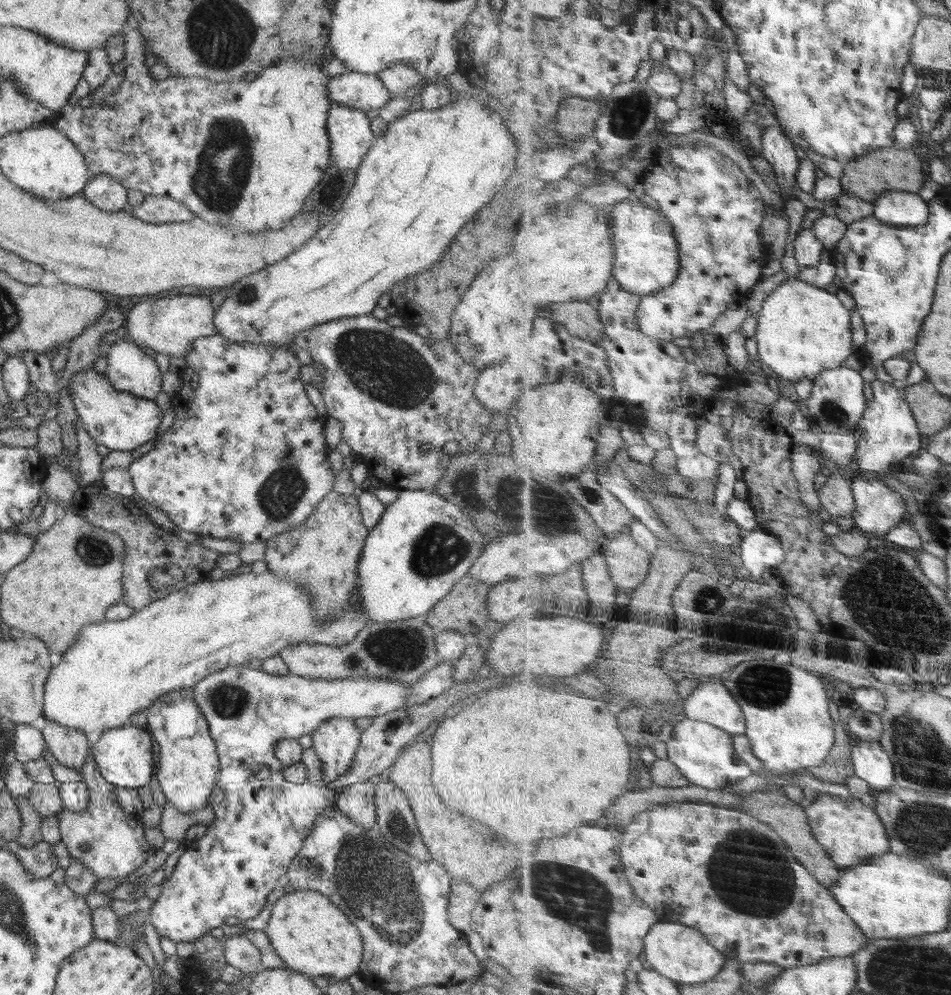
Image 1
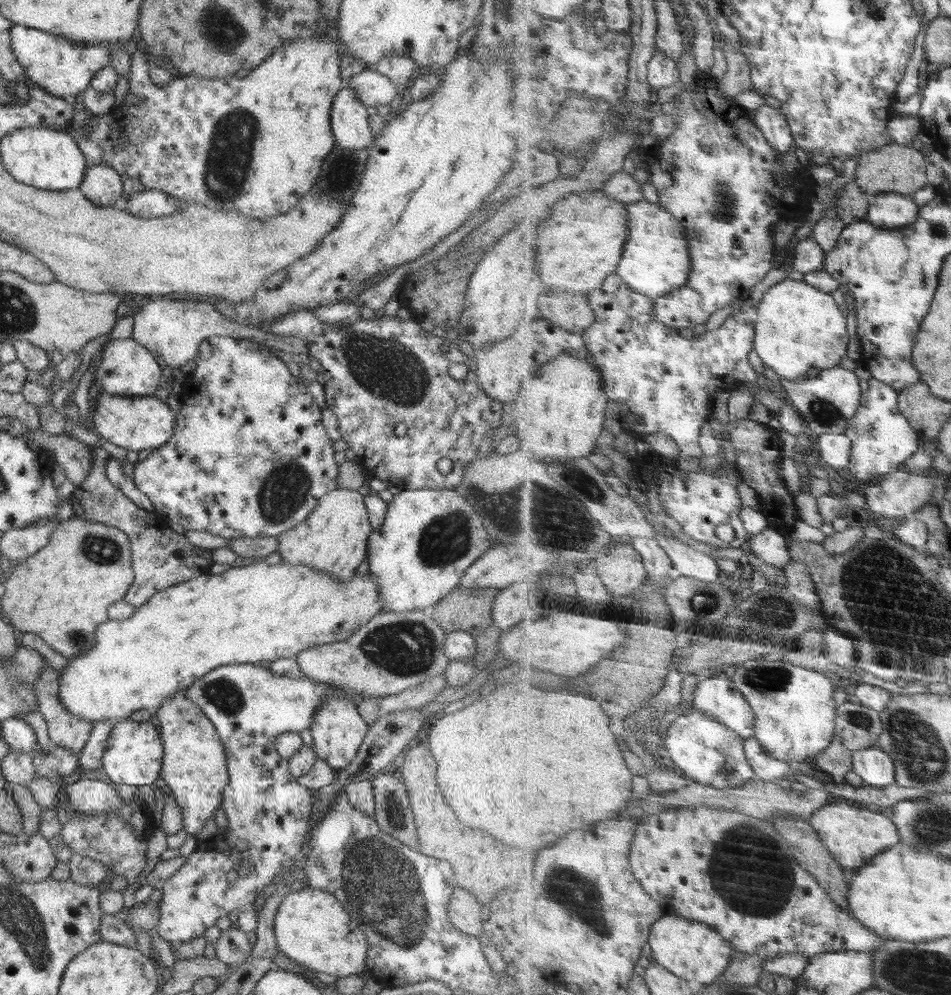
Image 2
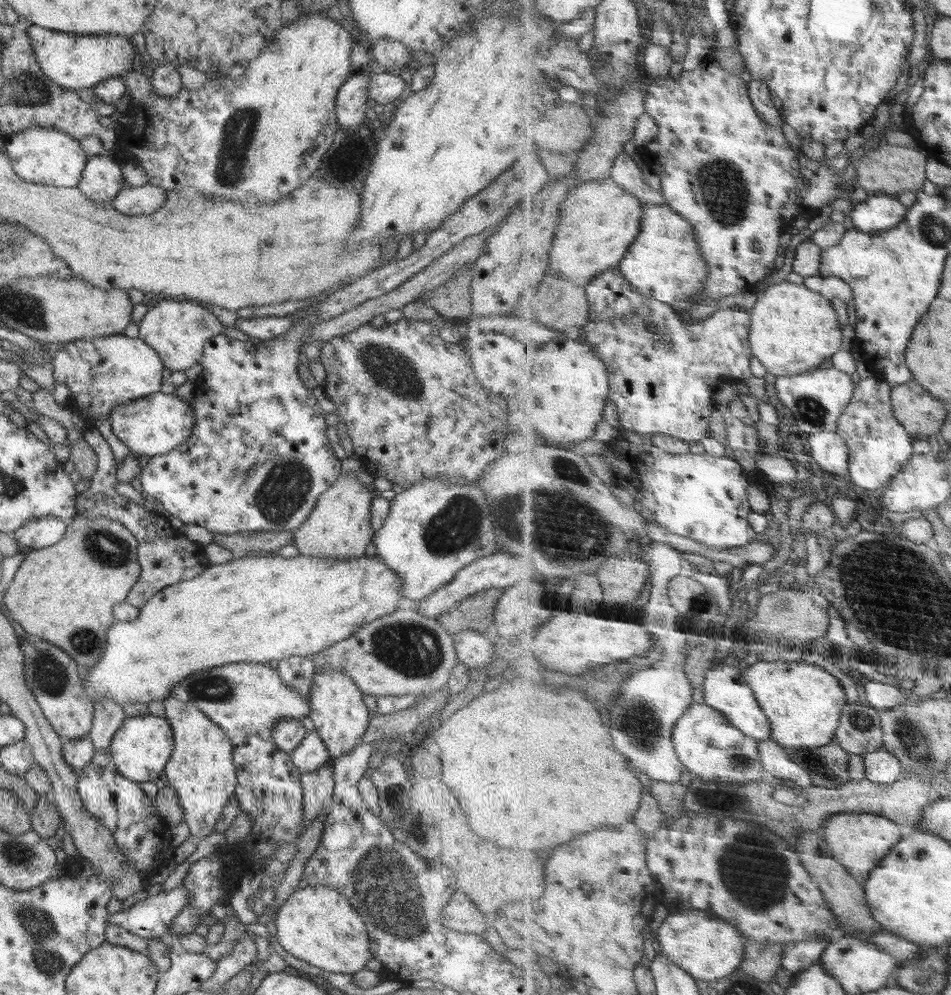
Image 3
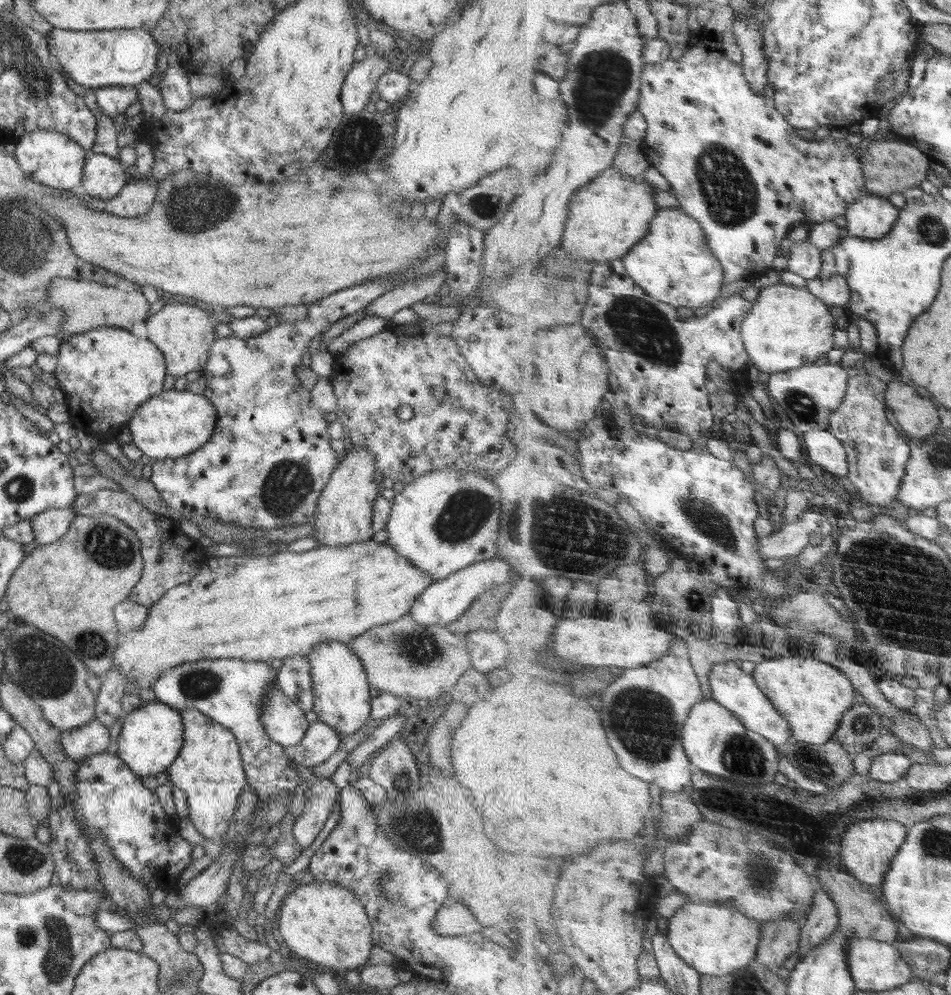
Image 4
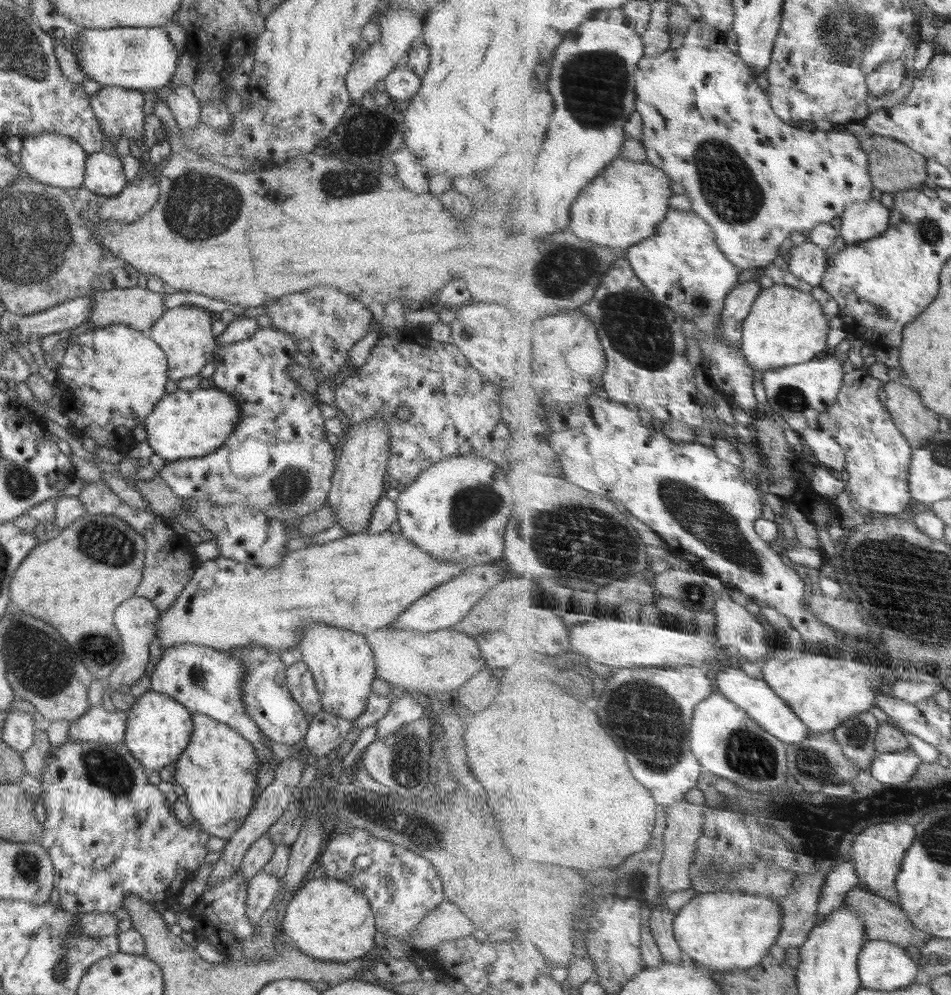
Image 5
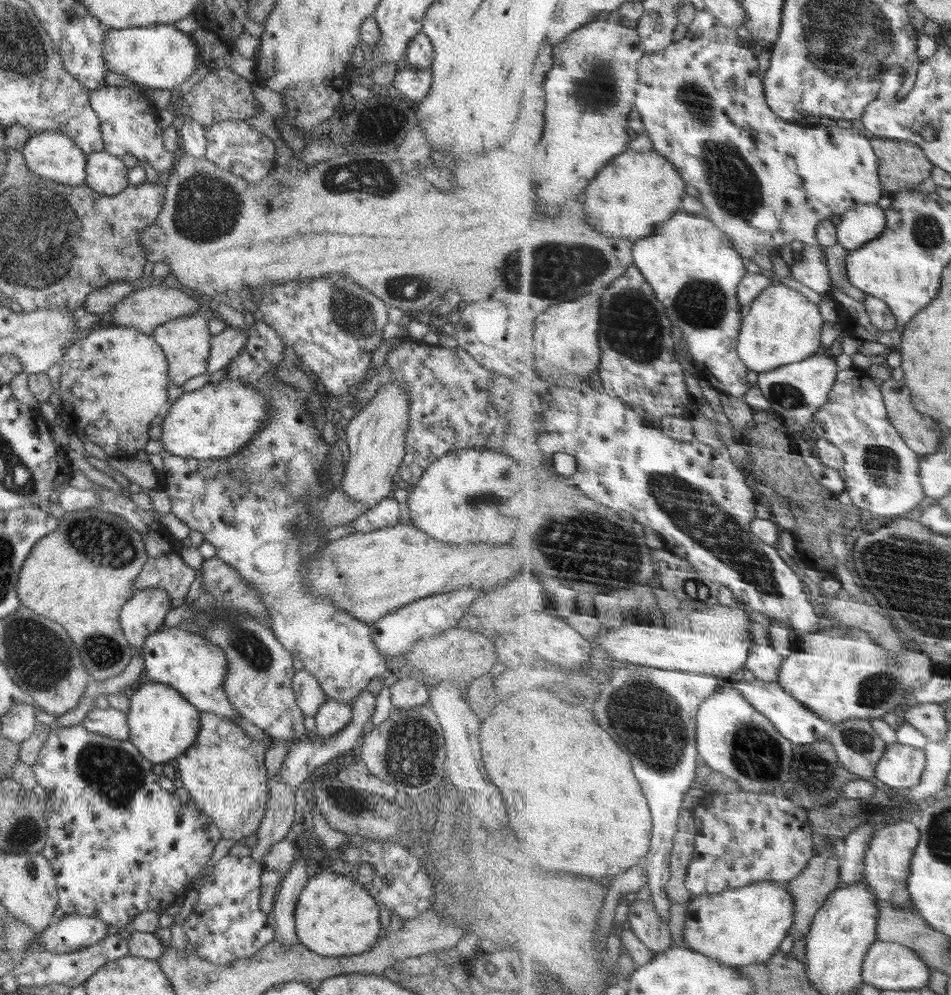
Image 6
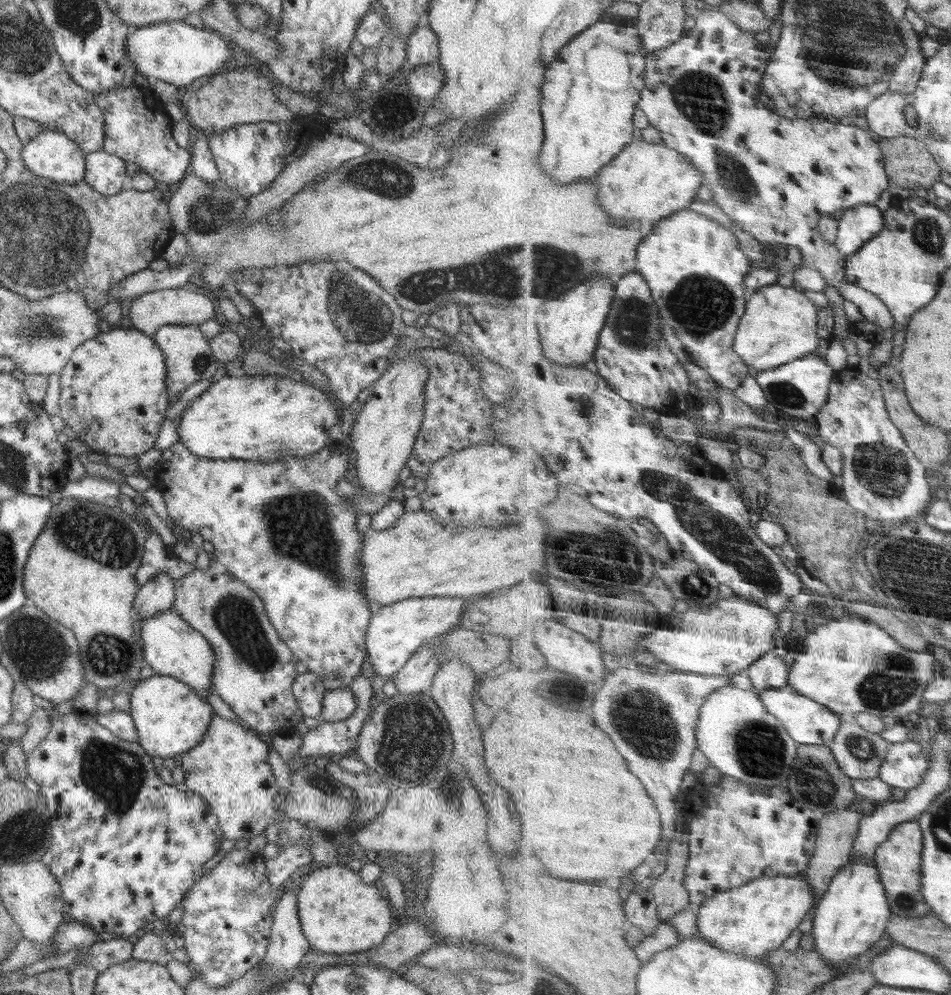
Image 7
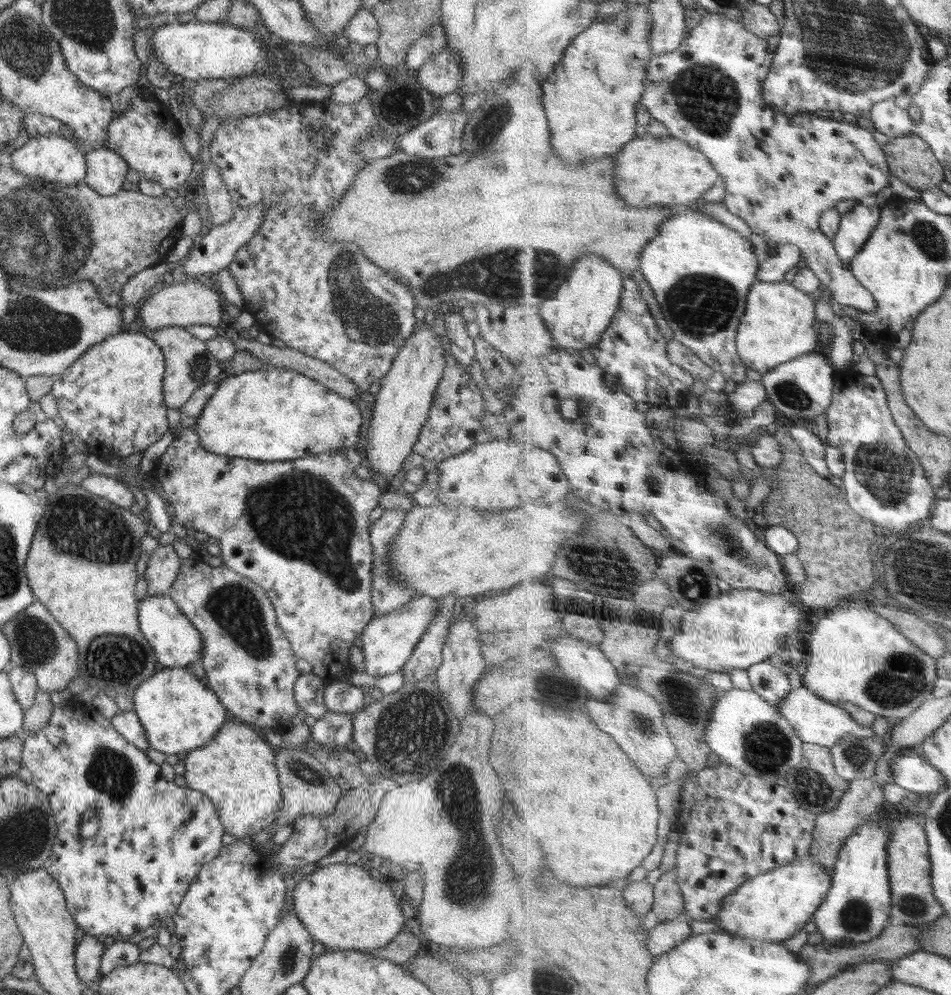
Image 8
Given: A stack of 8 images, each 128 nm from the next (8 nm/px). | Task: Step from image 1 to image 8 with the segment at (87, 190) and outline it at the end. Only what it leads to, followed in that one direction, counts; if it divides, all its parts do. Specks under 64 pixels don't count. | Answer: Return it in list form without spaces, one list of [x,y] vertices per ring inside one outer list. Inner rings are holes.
[[[108,148],[88,150],[84,183],[102,196],[112,196],[122,190],[128,173],[128,163]]]

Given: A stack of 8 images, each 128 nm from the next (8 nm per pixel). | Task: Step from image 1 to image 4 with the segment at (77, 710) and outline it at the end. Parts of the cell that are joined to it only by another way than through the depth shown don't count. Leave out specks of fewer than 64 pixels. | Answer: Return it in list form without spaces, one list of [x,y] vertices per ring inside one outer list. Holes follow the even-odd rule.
[[[372,538],[350,545],[320,545],[306,552],[284,549],[261,557],[244,554],[209,557],[194,578],[170,588],[158,602],[148,607],[148,618],[142,628],[122,630],[114,668],[127,675],[128,685],[136,682],[135,688],[153,689],[160,675],[184,662],[226,657],[267,663],[294,654],[307,656],[322,641],[348,643],[370,628],[409,614],[414,600],[430,583],[430,573],[418,569],[390,543],[376,542]]]

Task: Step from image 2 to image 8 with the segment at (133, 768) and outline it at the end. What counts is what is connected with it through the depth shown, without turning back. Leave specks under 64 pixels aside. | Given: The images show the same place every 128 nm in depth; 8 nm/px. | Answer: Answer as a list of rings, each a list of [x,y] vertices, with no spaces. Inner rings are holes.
[[[161,668],[135,689],[132,700],[150,747],[166,755],[208,744],[227,722],[227,710],[218,696],[187,668]]]

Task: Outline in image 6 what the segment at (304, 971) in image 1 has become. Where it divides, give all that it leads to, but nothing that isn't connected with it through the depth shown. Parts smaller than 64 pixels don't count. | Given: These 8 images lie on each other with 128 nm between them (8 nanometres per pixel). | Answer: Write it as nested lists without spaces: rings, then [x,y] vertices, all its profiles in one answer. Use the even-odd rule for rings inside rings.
[[[323,868],[308,878],[294,910],[299,943],[319,955],[357,955],[370,950],[383,936],[378,903],[354,878]]]

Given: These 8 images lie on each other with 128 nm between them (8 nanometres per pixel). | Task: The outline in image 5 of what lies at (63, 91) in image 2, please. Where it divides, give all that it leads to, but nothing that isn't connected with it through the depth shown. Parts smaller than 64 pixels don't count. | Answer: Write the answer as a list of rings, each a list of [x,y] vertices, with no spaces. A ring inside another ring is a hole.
[[[116,27],[85,29],[78,36],[76,62],[88,79],[102,86],[119,86],[139,91],[164,93],[172,86],[181,54],[163,27]]]

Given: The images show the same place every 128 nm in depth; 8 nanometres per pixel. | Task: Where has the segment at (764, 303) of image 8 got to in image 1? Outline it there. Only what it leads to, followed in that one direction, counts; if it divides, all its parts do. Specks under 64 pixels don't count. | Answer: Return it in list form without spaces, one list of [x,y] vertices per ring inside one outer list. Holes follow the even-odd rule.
[[[791,278],[780,285],[766,300],[758,320],[755,336],[759,342],[759,356],[782,378],[815,381],[824,371],[843,367],[846,360],[856,354],[852,344],[851,311],[836,293],[801,278]]]

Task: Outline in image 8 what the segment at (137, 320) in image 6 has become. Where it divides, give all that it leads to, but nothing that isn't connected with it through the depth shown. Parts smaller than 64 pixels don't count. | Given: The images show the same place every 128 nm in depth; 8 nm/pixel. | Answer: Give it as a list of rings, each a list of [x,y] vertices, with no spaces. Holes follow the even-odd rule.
[[[188,278],[179,283],[169,282],[156,294],[148,297],[144,306],[139,308],[138,318],[144,321],[148,332],[164,327],[187,327],[193,324],[206,324],[217,328],[222,322],[221,295],[215,290],[204,285],[201,281]]]

